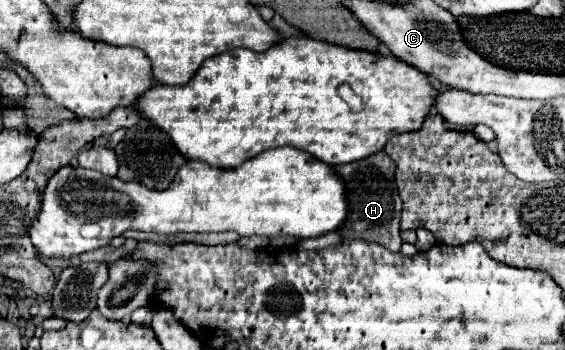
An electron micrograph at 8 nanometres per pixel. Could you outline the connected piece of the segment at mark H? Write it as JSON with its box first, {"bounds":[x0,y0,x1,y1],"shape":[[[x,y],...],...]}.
{"bounds":[336,151,402,251],"shape":[[[384,151],[360,161],[360,163],[346,163],[336,165],[336,173],[344,177],[348,183],[348,205],[350,205],[350,217],[342,231],[358,231],[358,233],[342,233],[344,237],[358,237],[364,241],[380,243],[390,251],[400,251],[402,239],[400,239],[400,211],[402,201],[398,197],[396,181],[394,181],[394,161],[388,159]]]}

